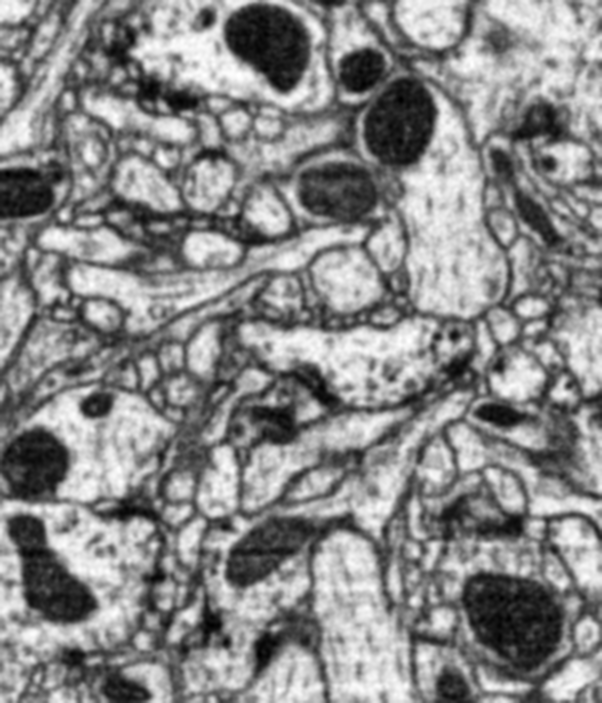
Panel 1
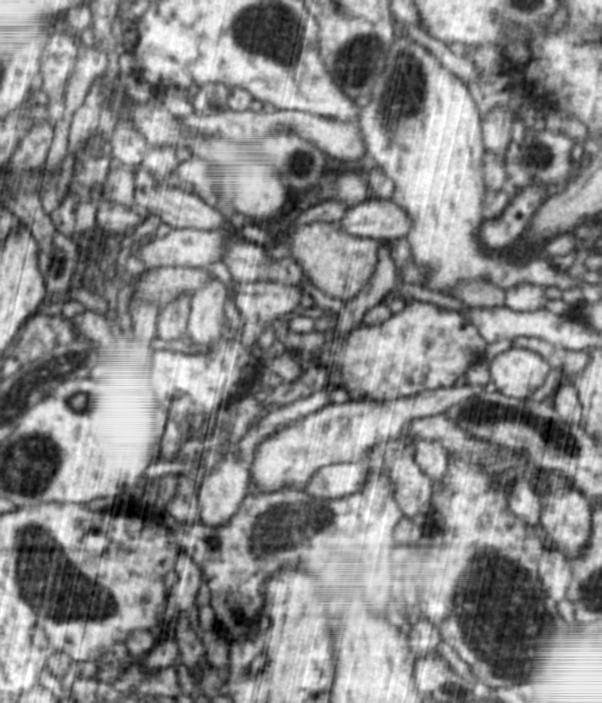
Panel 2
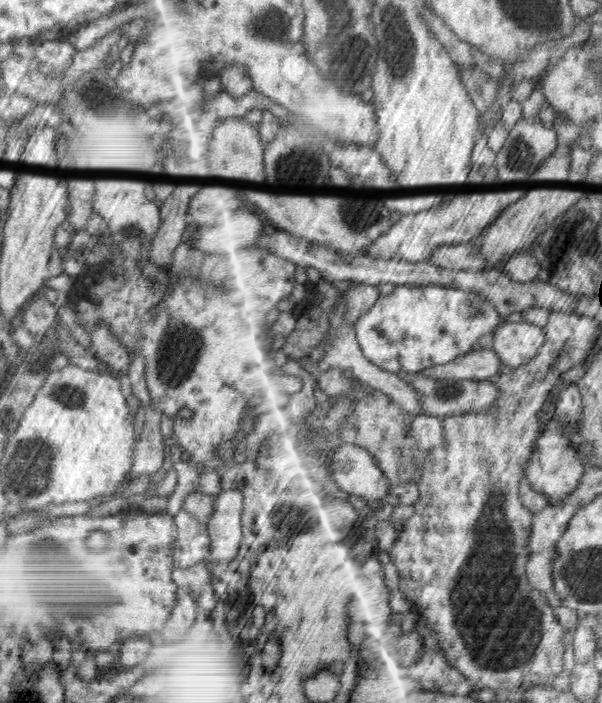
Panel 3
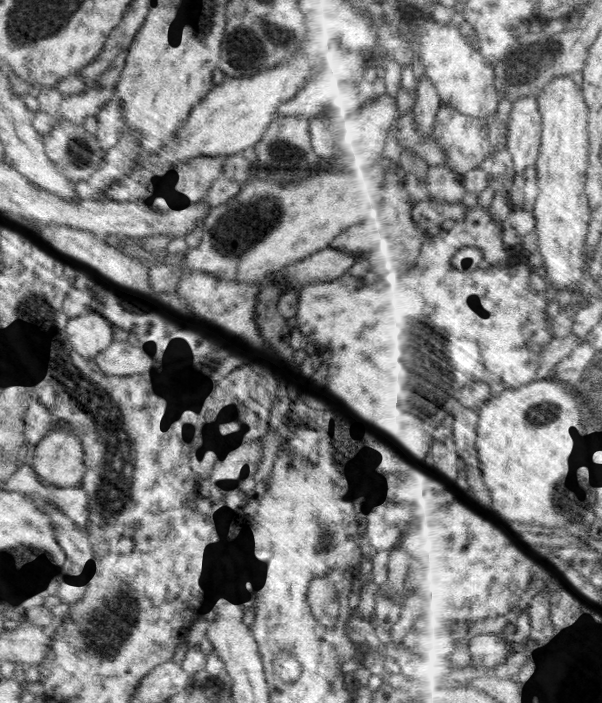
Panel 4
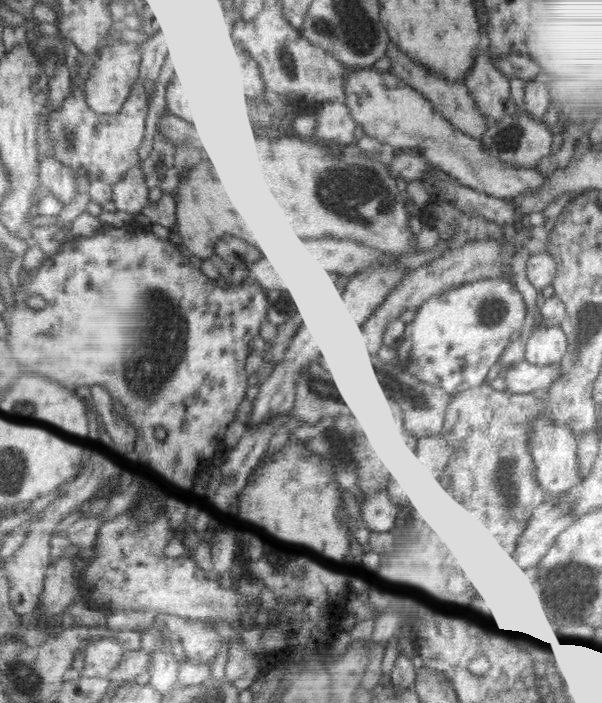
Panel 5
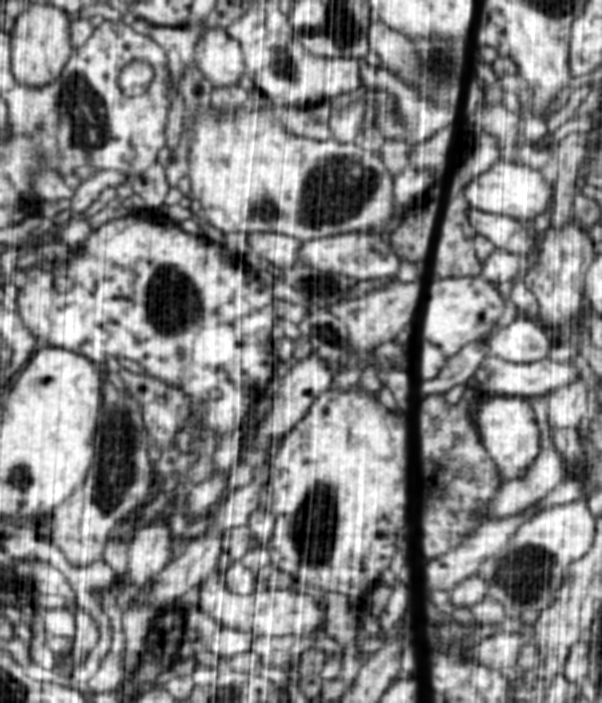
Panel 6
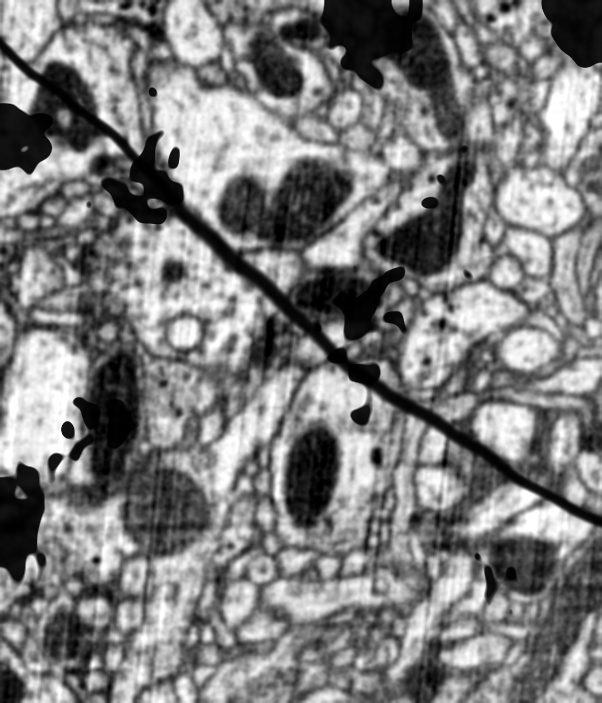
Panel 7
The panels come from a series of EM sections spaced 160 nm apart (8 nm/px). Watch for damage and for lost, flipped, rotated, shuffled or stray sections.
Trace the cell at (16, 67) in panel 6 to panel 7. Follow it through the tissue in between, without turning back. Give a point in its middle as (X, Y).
(27, 20)

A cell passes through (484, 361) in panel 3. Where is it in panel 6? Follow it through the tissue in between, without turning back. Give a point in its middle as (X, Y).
(497, 376)

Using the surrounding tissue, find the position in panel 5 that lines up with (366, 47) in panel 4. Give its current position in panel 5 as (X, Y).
(257, 24)

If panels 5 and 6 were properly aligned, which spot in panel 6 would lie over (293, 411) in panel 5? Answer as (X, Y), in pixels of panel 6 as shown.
(335, 385)

